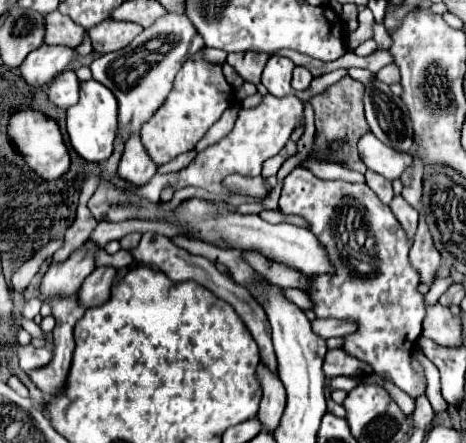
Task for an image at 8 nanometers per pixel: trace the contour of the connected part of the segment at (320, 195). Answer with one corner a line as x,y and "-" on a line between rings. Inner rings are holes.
296,167
290,171
290,175
284,179
282,195
280,195
280,211
292,213
304,217
312,225
312,233
322,241
326,247
336,275
320,275
310,277
312,289
308,295
314,303
314,313
318,317
336,317
336,319
354,319
360,327
356,333
346,335
344,349
354,355
356,359
362,359
372,365
376,373
390,375
392,383
406,391
410,397
420,397
426,389
426,381
420,373
416,373
410,365
412,349
416,347
416,341
422,331
422,319
424,319
424,297
418,293
420,275
408,261
408,251
412,247
412,239
402,231
402,225
394,217
388,205
384,205
378,195
366,185
366,183
348,183
342,179
336,181
324,181
314,177
308,169

